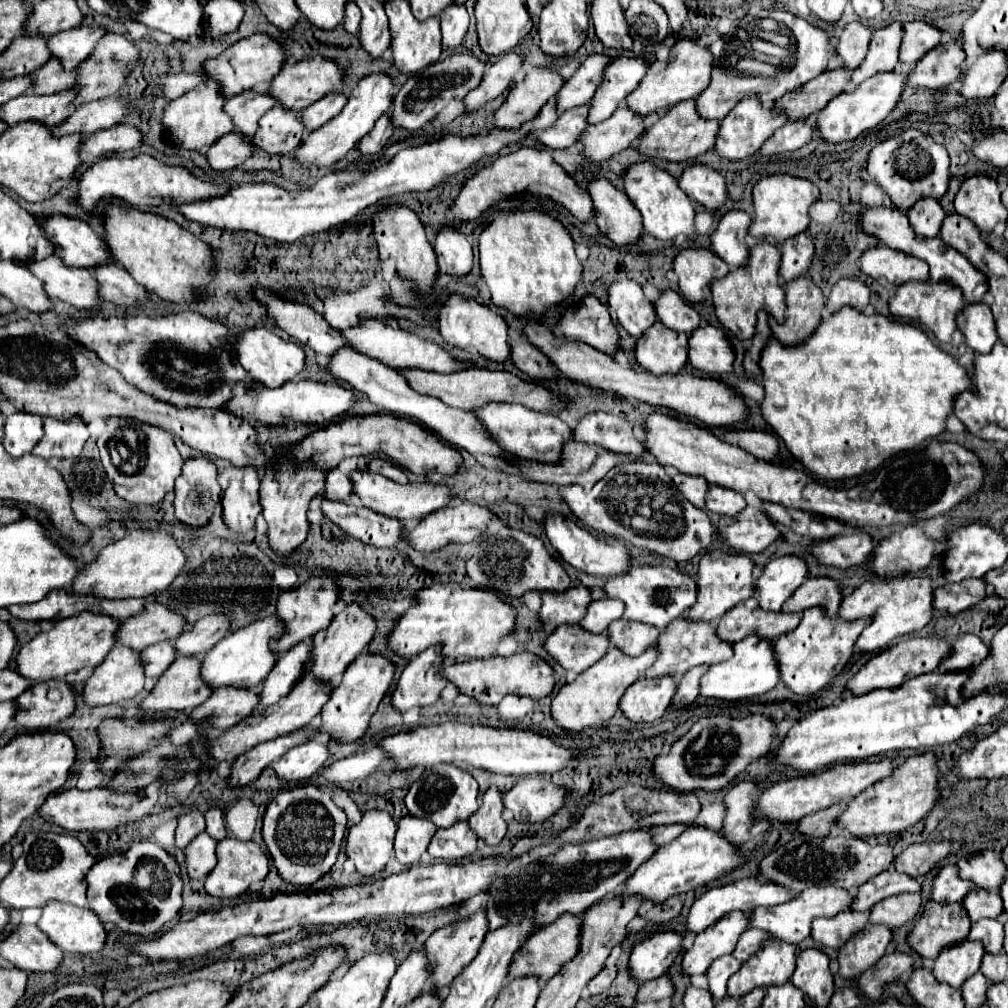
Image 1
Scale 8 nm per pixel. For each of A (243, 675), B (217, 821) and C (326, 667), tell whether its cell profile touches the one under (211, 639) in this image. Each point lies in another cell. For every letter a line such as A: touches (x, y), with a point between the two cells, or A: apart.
A: touches (214, 644)
B: apart
C: apart

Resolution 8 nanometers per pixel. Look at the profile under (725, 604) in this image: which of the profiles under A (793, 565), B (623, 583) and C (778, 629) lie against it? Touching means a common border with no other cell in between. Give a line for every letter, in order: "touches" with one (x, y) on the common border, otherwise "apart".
A: touches (753, 588)
B: touches (694, 600)
C: touches (734, 606)

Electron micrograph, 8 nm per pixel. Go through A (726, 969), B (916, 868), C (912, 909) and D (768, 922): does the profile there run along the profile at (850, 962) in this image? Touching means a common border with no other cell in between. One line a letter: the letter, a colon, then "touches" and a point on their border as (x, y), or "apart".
A: apart
B: apart
C: touches (881, 924)
D: apart

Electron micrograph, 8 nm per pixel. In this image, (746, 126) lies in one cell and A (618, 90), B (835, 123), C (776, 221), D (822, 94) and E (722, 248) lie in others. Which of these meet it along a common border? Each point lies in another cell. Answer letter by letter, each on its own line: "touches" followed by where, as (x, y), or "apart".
A: apart
B: apart
C: apart
D: touches (780, 111)
E: apart

